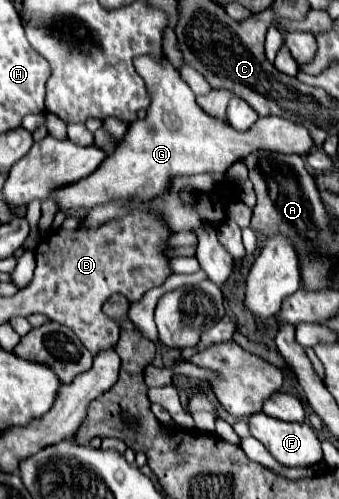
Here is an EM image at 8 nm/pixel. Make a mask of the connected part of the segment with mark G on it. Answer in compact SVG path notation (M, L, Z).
M147 55L137 57L135 69L147 83L147 91L151 95L151 105L147 109L145 119L137 119L137 121L129 123L127 133L119 141L115 153L111 157L107 157L95 173L91 173L87 179L81 179L73 185L59 187L59 189L51 191L49 199L53 199L57 203L59 211L71 211L71 209L91 211L91 209L95 209L99 205L107 205L107 203L121 203L129 209L137 209L147 201L163 197L171 187L171 181L173 181L171 177L187 177L187 175L197 175L197 173L225 173L235 161L245 159L253 151L273 151L273 153L277 151L277 153L285 153L285 155L293 155L293 153L307 155L315 147L315 145L311 145L311 137L307 135L307 129L299 127L287 119L261 117L253 123L251 129L241 133L241 131L235 131L229 123L207 115L197 105L195 93L187 87L187 83L181 79L179 71L175 71L173 65L165 57L161 61L151 59Z

